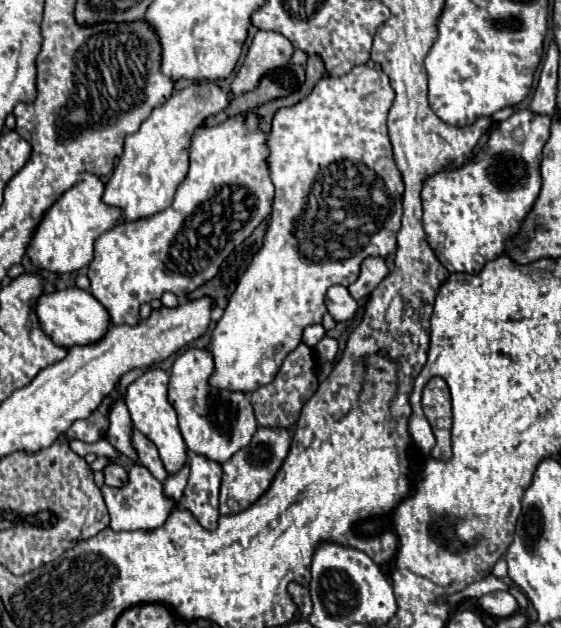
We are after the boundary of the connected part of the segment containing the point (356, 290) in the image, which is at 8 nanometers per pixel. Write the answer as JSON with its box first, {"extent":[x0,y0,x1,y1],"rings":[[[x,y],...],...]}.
{"extent":[348,258,388,300],"rings":[[[366,258],[362,262],[362,272],[354,284],[348,286],[348,292],[354,296],[354,300],[370,296],[370,292],[384,280],[388,274],[384,258]]]}

